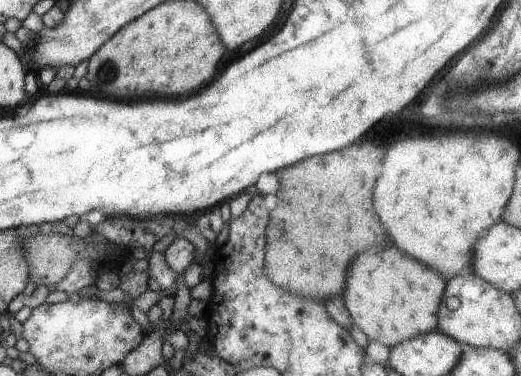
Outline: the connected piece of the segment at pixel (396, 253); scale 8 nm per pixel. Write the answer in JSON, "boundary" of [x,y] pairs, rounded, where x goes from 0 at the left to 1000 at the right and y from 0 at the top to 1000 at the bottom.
{"boundary":[[[737,654],[733,665],[702,665],[679,686],[664,729],[664,771],[656,777],[662,816],[678,851],[678,862],[702,888],[706,904],[726,904],[752,926],[777,904],[833,883],[839,875],[841,822],[850,795],[856,745],[823,707],[795,691],[760,654]]]}

